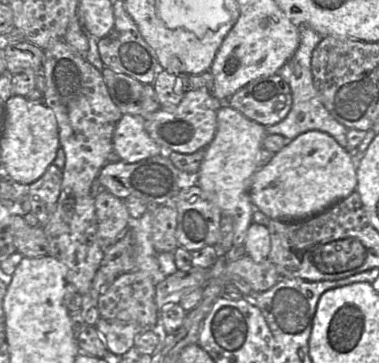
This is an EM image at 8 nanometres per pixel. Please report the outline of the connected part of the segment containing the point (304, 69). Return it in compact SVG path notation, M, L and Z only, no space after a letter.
M308 24L298 25L300 33L300 44L294 55L278 70L279 74L290 86L292 94L292 107L284 119L276 124L265 126L267 134L280 134L284 137L294 139L301 133L309 130L320 130L333 136L335 140L346 149L347 128L337 121L324 106L319 91L314 85L311 70L312 54L322 36Z

